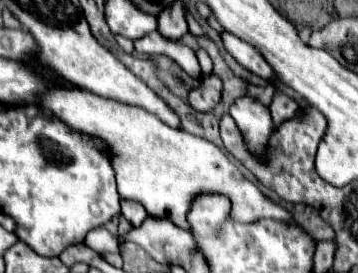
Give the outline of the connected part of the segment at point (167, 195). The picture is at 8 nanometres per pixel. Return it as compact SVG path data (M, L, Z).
M79 87L53 89L51 93L43 95L39 105L43 105L43 109L51 111L73 129L93 137L103 137L103 141L107 141L111 147L119 195L123 199L139 201L153 217L167 217L175 225L189 229L185 215L191 197L195 197L195 193L209 191L231 197L231 215L235 215L239 221L255 221L259 217L293 221L293 217L283 207L275 205L249 179L245 179L219 147L207 139L169 127L141 107L99 97Z

